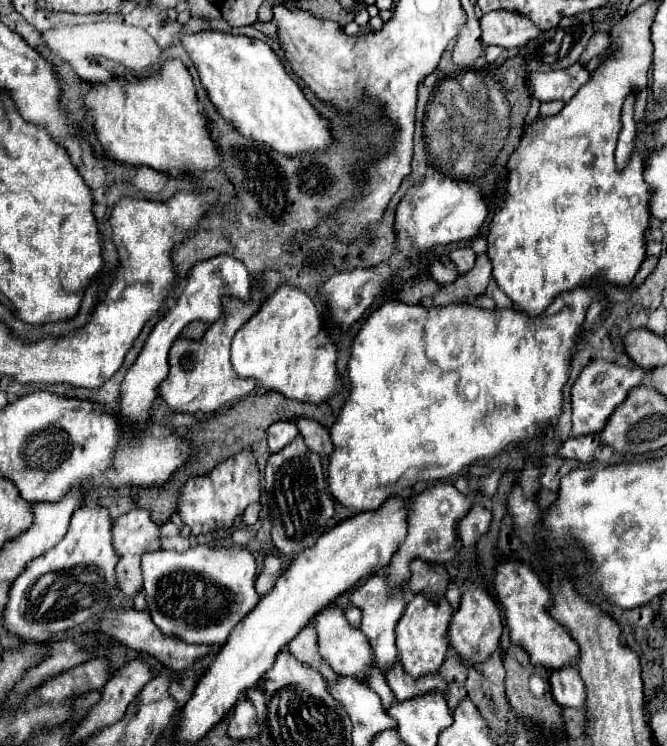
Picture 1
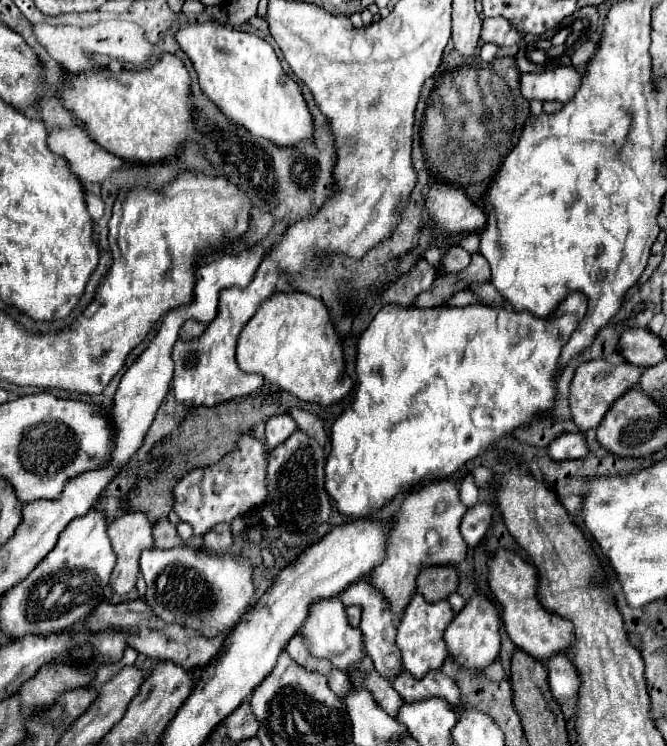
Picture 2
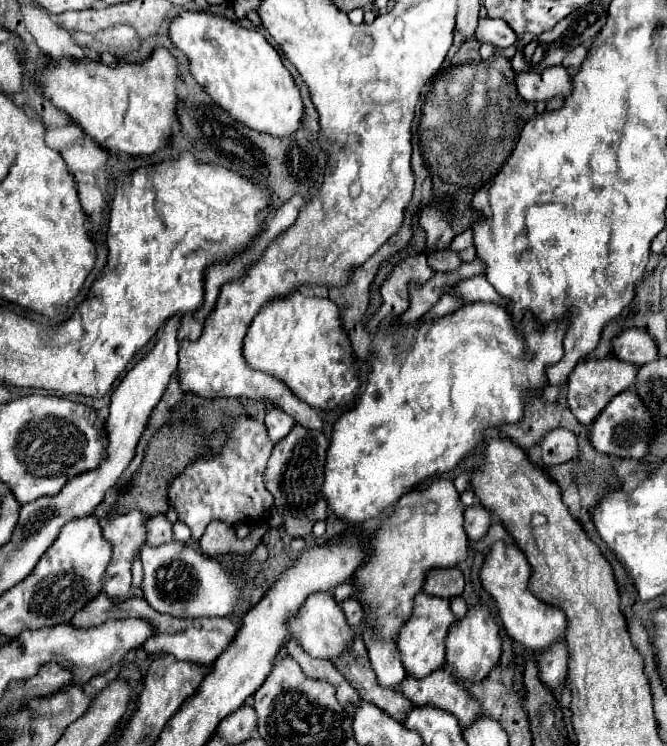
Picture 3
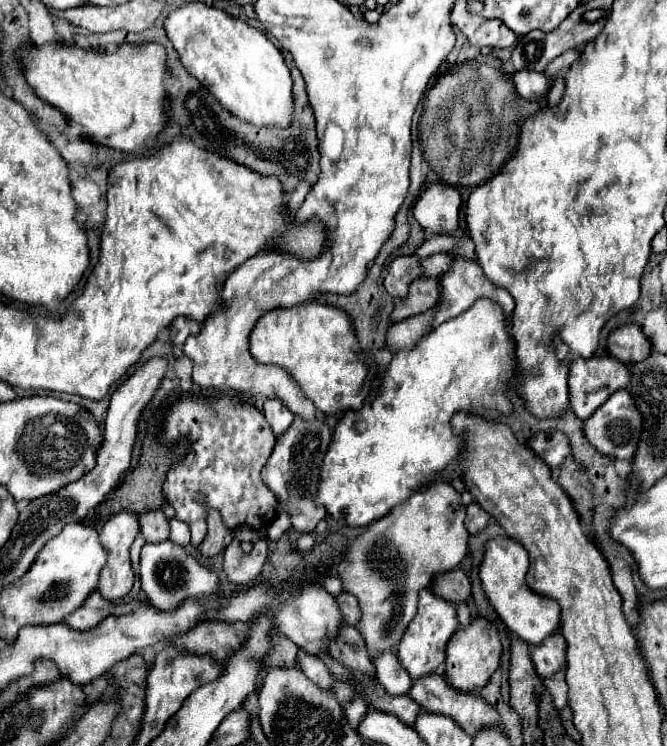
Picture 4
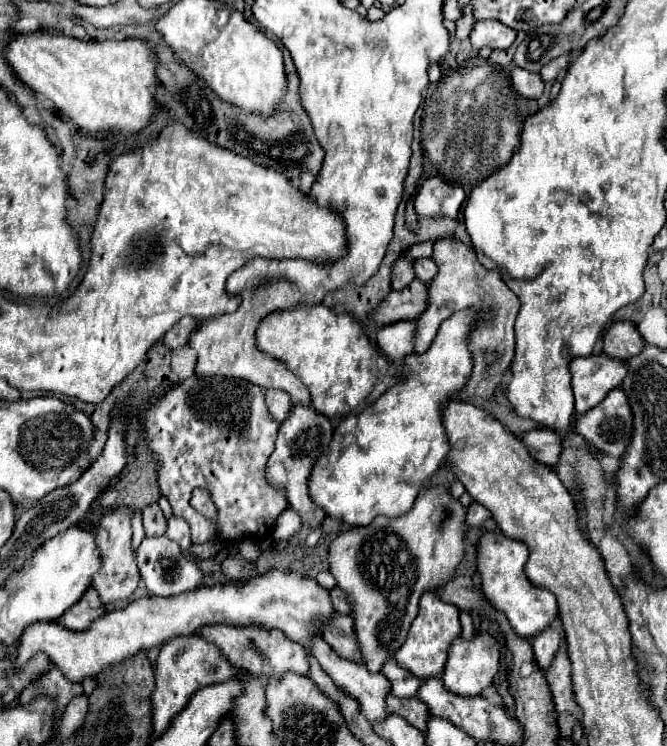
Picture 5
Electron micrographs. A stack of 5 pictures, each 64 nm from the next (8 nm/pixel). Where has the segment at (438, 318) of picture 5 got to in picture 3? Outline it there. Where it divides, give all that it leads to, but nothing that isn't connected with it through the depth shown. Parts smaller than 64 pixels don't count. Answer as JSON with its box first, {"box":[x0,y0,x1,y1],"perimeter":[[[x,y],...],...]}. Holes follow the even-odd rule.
{"box":[454,276,508,306],"perimeter":[[[474,276],[474,278],[458,282],[458,286],[454,286],[454,294],[464,298],[466,304],[472,304],[472,302],[492,302],[492,304],[504,306],[504,302],[508,302],[504,296],[500,296],[494,290],[494,286],[490,286],[486,276]]]}

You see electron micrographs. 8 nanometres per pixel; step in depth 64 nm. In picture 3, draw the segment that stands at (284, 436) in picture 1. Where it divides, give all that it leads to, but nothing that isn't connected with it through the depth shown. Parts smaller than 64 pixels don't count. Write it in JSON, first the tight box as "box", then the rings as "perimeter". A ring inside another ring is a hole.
{"box":[266,406,296,444],"perimeter":[[[268,406],[268,410],[266,410],[266,428],[268,428],[268,436],[274,444],[280,442],[294,426],[296,426],[294,418],[290,418],[284,410]]]}

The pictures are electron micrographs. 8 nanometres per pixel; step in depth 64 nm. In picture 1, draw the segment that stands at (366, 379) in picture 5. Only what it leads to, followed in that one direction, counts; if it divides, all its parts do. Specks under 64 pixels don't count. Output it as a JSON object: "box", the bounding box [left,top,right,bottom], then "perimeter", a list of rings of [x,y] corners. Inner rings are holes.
{"box":[232,282,342,404],"perimeter":[[[282,282],[236,332],[232,340],[232,366],[240,378],[254,378],[260,386],[300,402],[320,404],[342,388],[336,374],[336,346],[326,332],[320,308],[288,282]]]}

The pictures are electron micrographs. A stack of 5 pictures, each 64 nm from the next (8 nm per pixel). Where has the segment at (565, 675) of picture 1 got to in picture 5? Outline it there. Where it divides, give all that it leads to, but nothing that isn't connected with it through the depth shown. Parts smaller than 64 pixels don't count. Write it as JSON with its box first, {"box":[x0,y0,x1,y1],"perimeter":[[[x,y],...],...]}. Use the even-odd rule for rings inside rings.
{"box":[532,628,562,672],"perimeter":[[[550,628],[550,630],[544,630],[538,638],[532,640],[532,648],[534,648],[534,656],[536,656],[536,662],[538,666],[546,672],[552,664],[552,658],[556,656],[554,652],[558,652],[558,648],[562,646],[562,636]]]}

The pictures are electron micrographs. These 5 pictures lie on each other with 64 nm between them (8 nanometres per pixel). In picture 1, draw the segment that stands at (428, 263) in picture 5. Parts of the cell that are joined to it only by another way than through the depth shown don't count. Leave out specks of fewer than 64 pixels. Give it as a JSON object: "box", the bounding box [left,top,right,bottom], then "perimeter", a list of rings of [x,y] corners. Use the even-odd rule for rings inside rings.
{"box":[450,248,476,274],"perimeter":[[[458,248],[458,250],[454,250],[450,254],[450,258],[456,264],[456,268],[458,268],[460,274],[466,274],[468,270],[472,270],[474,268],[474,262],[476,262],[476,254],[470,248]]]}

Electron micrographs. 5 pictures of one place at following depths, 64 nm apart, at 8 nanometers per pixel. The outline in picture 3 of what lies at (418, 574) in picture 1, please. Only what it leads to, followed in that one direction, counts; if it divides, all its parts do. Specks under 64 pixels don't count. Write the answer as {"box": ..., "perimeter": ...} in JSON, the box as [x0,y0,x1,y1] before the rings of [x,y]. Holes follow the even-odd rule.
{"box":[422,568,464,598],"perimeter":[[[436,568],[426,574],[422,592],[438,598],[460,596],[464,590],[464,576],[458,568]]]}

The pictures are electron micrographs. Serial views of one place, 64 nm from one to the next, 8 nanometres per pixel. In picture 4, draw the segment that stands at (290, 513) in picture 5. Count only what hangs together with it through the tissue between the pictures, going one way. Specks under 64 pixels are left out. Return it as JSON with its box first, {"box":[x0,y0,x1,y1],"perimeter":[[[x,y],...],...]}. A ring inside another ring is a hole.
{"box":[267,512,291,540],"perimeter":[[[280,512],[267,526],[267,536],[272,540],[278,540],[285,532],[291,529],[290,517],[285,512]]]}

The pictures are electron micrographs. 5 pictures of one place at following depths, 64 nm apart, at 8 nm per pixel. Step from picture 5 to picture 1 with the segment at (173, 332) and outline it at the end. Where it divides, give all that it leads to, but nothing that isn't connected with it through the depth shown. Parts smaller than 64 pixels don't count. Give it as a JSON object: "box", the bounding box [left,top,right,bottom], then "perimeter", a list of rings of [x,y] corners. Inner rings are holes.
{"box":[180,322,206,340],"perimeter":[[[190,322],[188,326],[184,326],[184,330],[182,330],[182,334],[180,336],[184,336],[184,338],[190,338],[190,340],[200,340],[202,336],[204,336],[204,332],[206,332],[206,324],[202,324],[202,322]]]}

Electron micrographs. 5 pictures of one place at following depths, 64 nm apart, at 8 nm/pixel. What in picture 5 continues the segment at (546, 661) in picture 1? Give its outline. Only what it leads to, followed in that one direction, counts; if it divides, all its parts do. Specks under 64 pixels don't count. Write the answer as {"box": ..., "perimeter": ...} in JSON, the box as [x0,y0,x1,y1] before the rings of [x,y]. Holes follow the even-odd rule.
{"box":[478,532,558,638],"perimeter":[[[484,532],[478,542],[478,574],[482,578],[482,592],[492,602],[492,606],[502,612],[512,630],[522,638],[536,638],[542,634],[558,616],[558,604],[554,594],[548,590],[536,588],[524,574],[524,566],[528,562],[526,544],[504,536],[502,532]]]}

